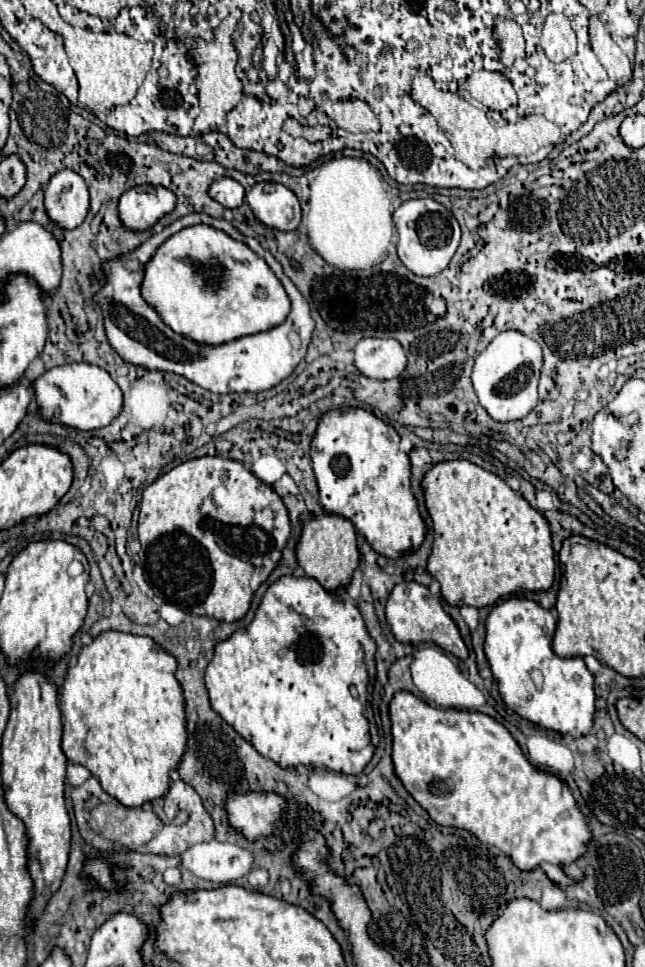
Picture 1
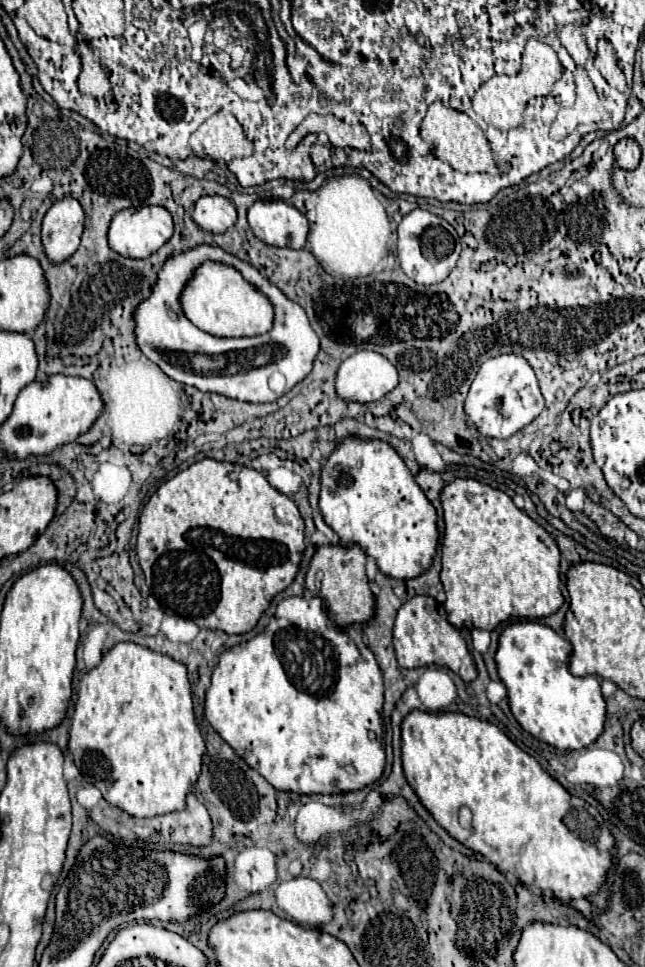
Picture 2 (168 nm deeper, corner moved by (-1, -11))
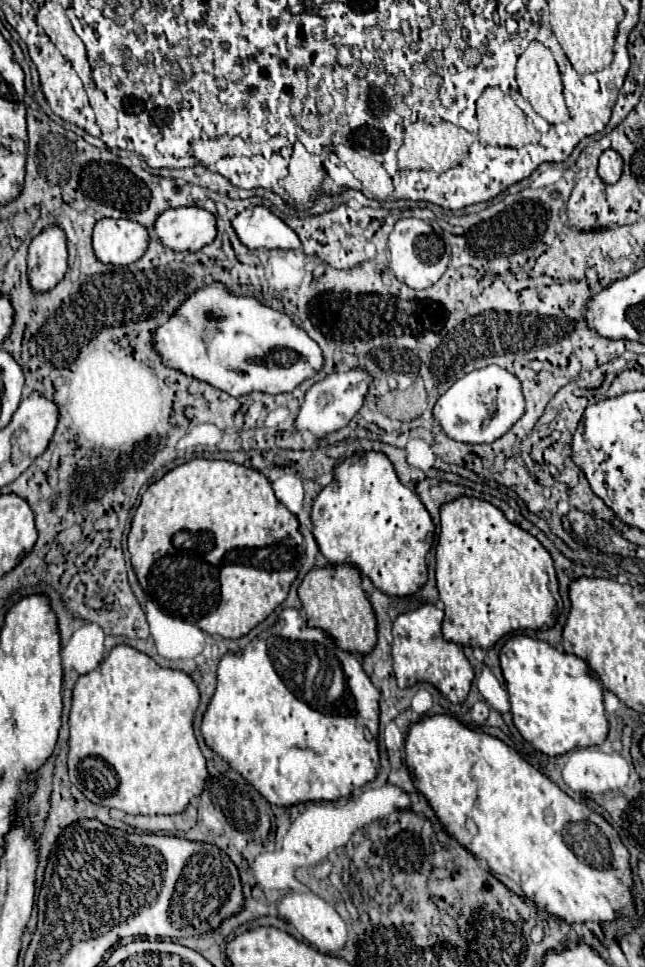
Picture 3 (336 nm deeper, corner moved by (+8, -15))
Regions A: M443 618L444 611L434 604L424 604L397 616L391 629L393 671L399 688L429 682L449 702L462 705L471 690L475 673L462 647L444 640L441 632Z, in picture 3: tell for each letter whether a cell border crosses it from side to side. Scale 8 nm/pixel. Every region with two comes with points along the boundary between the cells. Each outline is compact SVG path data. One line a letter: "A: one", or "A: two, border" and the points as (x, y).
A: one

